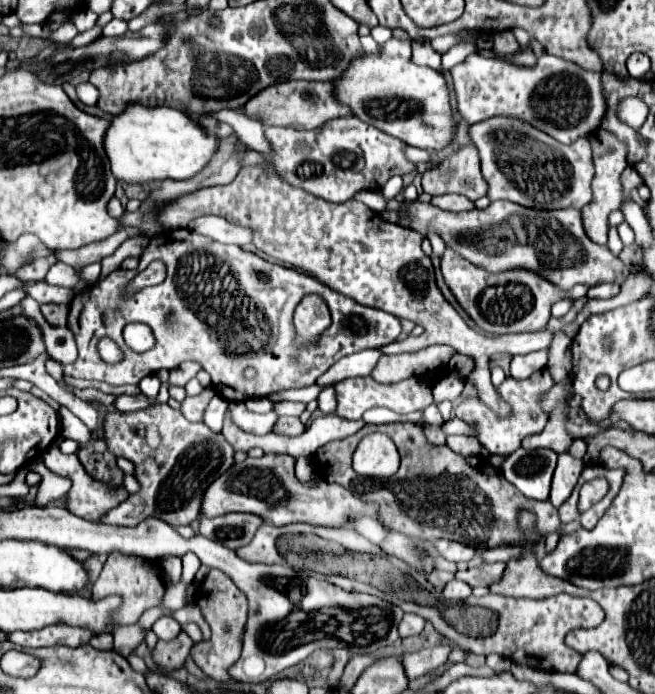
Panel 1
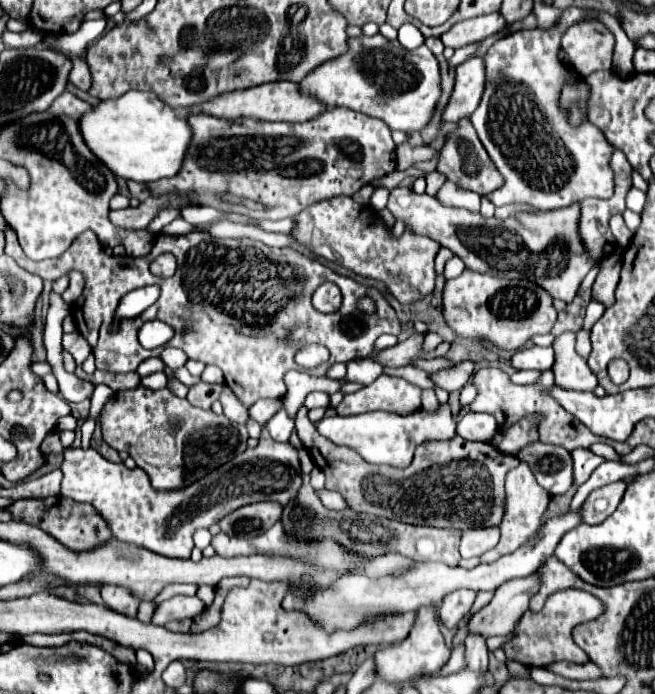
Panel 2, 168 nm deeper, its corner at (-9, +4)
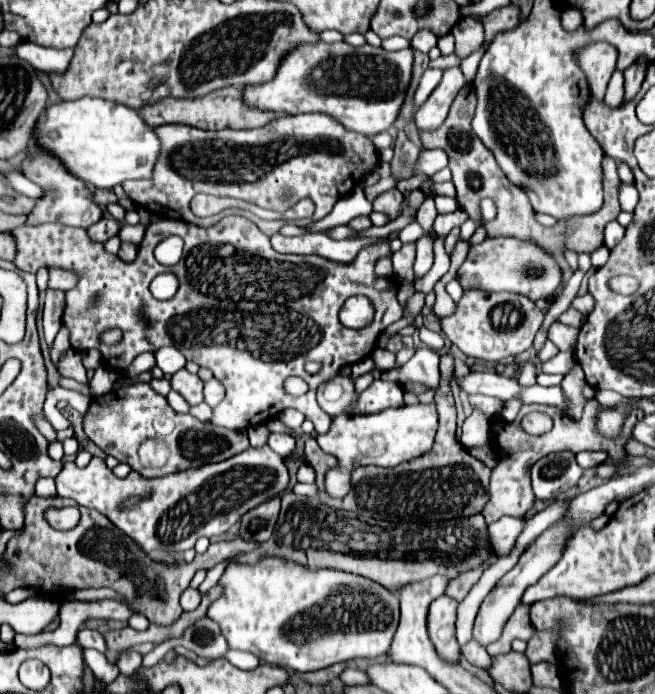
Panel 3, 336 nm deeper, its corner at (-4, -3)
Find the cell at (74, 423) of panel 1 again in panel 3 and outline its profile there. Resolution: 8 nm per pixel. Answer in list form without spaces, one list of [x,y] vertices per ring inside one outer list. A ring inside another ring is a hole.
[[[99,366],[95,370],[95,376],[93,380],[89,382],[91,384],[91,390],[95,396],[101,396],[110,392],[117,380],[117,370],[111,370],[111,368],[105,368],[105,366]]]

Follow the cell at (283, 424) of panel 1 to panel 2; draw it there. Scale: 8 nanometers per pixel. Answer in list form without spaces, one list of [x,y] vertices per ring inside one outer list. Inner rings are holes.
[[[300,407],[296,413],[296,431],[314,459],[314,465],[326,473],[326,489],[338,491],[348,505],[358,513],[370,513],[374,517],[390,517],[394,521],[410,523],[410,525],[426,525],[436,529],[484,529],[484,527],[498,527],[502,523],[502,513],[506,509],[506,493],[504,493],[504,479],[506,473],[518,467],[518,459],[498,451],[492,443],[472,443],[464,441],[462,437],[454,437],[450,441],[424,441],[416,447],[414,461],[406,469],[394,469],[388,465],[370,465],[362,461],[362,457],[350,449],[340,447],[326,441],[318,431],[316,425],[308,419],[308,409]]]

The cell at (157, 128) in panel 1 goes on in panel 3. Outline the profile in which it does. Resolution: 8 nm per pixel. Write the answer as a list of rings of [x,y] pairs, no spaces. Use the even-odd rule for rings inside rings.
[[[91,96],[73,102],[63,100],[45,108],[33,128],[31,140],[41,150],[57,156],[73,176],[95,188],[113,188],[125,180],[149,178],[159,154],[159,138],[137,110]]]

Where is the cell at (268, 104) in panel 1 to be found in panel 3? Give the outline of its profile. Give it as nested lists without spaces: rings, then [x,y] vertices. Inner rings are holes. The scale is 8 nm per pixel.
[[[221,88],[217,92],[211,92],[209,96],[201,96],[197,100],[157,100],[157,104],[147,104],[145,108],[137,110],[141,118],[151,126],[161,126],[161,124],[171,124],[171,122],[181,122],[187,126],[203,128],[203,130],[221,130],[221,128],[259,128],[271,122],[277,114],[273,112],[263,112],[257,108],[249,108],[241,100],[241,88]]]

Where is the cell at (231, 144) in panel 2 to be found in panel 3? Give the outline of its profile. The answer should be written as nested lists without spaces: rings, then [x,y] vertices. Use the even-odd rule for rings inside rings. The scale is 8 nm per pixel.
[[[297,114],[297,116],[277,116],[273,118],[269,124],[261,126],[261,128],[251,128],[251,130],[233,130],[233,128],[223,128],[223,130],[199,130],[199,128],[193,128],[193,126],[185,126],[185,124],[165,124],[165,126],[157,126],[155,128],[159,140],[161,140],[161,156],[157,156],[157,164],[155,164],[155,170],[153,170],[153,178],[151,180],[129,180],[123,184],[123,190],[125,194],[137,204],[137,206],[143,206],[147,210],[151,210],[155,216],[159,218],[179,218],[179,220],[187,220],[195,226],[199,226],[199,218],[189,210],[189,202],[195,194],[213,194],[213,196],[231,196],[231,198],[239,198],[239,200],[247,200],[247,202],[253,202],[261,208],[267,208],[267,210],[277,210],[277,212],[285,212],[289,206],[297,204],[301,198],[311,198],[315,202],[315,214],[309,218],[309,222],[317,222],[321,220],[323,216],[327,216],[333,208],[333,204],[349,194],[355,184],[359,184],[369,172],[375,170],[377,166],[377,150],[371,142],[369,136],[363,136],[363,134],[357,134],[357,132],[349,132],[345,130],[337,120],[333,120],[331,116],[327,114]],[[287,194],[293,194],[293,198],[285,198]]]

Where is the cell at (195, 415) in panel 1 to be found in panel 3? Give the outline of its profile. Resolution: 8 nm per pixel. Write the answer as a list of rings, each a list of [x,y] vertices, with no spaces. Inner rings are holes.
[[[181,368],[179,372],[175,372],[171,376],[171,388],[175,392],[179,392],[189,402],[189,406],[203,402],[203,382],[201,382],[201,378],[197,374],[187,372],[185,368]]]

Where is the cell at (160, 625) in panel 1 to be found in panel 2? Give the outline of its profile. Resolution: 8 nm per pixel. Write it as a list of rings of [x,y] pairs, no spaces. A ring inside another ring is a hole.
[[[172,597],[156,607],[156,613],[152,617],[154,625],[166,625],[168,621],[182,621],[186,617],[194,619],[204,609],[204,603],[198,597]]]

